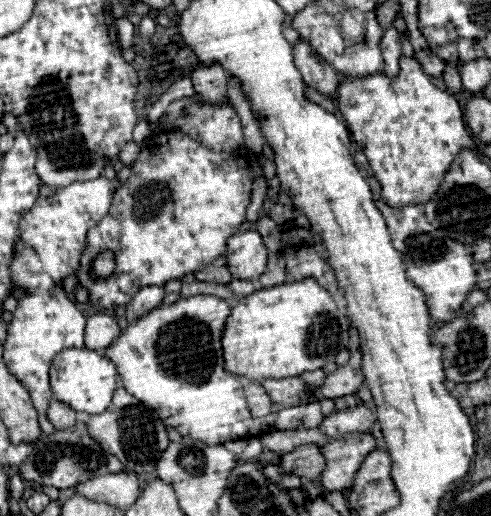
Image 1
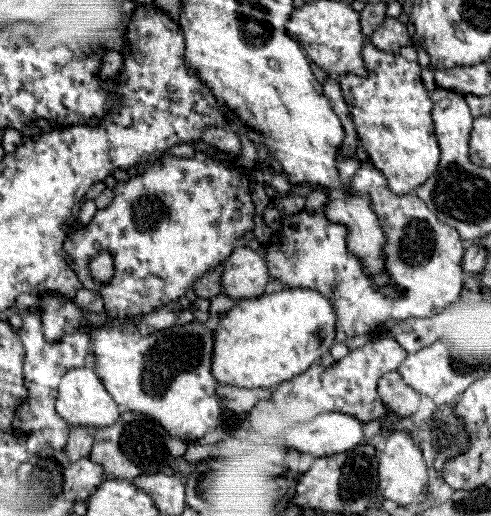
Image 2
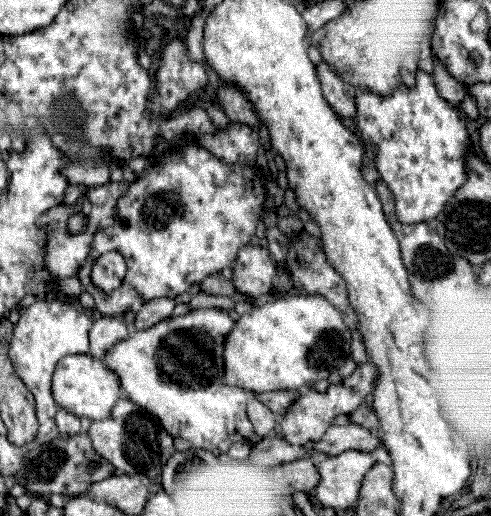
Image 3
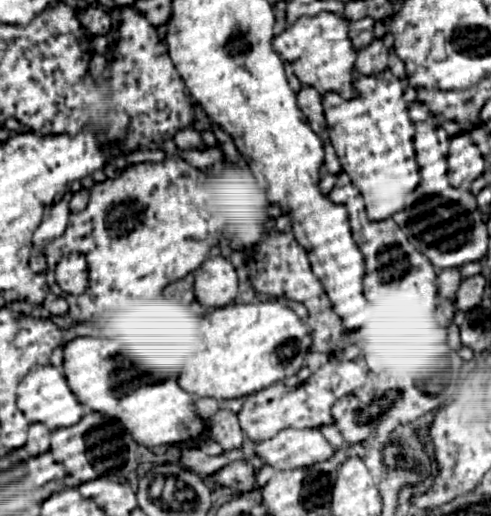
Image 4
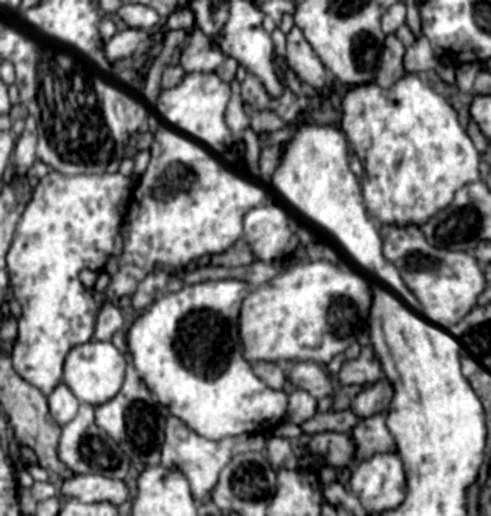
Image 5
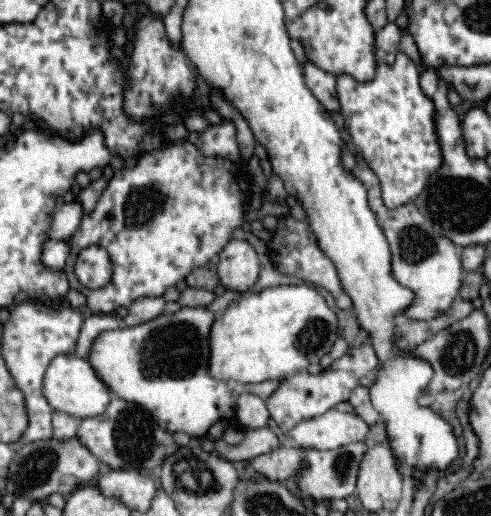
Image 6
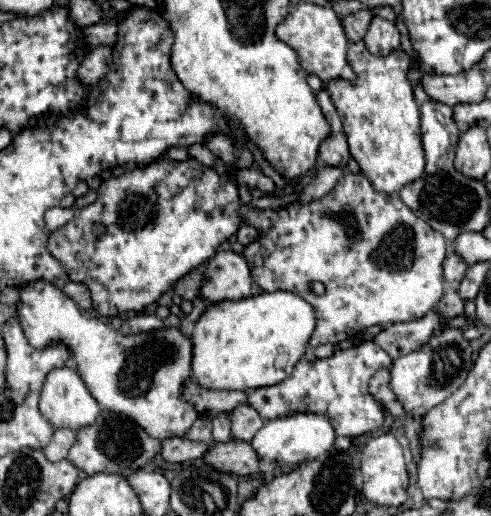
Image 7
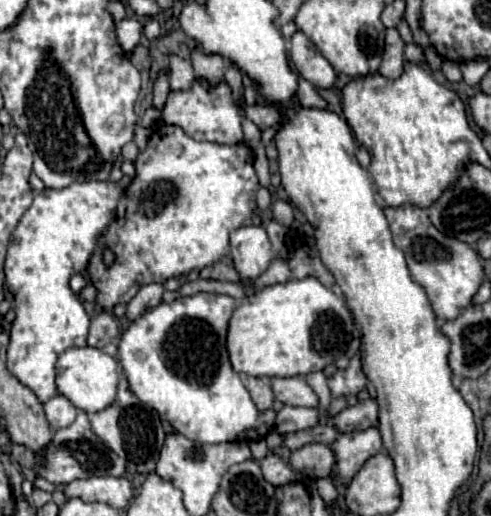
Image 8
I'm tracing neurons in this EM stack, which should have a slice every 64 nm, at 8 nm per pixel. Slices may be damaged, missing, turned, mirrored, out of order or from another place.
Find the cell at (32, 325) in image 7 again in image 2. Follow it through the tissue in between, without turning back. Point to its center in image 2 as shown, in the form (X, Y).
(166, 373)

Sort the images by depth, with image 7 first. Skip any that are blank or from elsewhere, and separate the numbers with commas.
7, 2, 4, 6, 3, 1, 8, 5

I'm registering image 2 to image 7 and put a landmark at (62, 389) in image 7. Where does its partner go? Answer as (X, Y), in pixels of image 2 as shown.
(79, 394)

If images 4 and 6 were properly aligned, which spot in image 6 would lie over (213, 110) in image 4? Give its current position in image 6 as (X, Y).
(225, 98)

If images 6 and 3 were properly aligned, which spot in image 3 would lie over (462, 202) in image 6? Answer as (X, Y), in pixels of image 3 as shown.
(475, 222)

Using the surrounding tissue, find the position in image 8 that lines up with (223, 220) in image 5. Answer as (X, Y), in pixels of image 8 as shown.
(213, 234)

